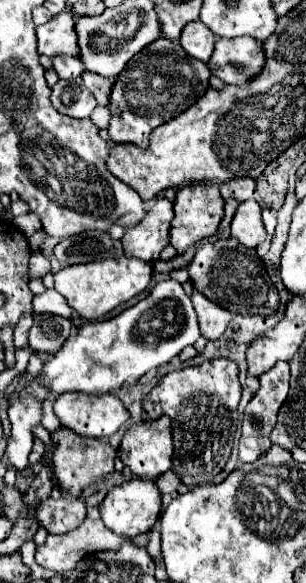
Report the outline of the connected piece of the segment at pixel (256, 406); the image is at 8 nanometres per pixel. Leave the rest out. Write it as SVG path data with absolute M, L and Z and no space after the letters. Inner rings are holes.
M277 362L273 366L273 370L259 376L259 382L261 382L261 386L259 386L257 394L251 398L251 402L247 404L245 416L243 416L243 436L239 440L239 458L245 464L257 460L257 456L265 454L271 446L269 434L271 434L271 430L277 422L277 412L279 412L279 408L285 402L287 392L289 392L289 364L287 362Z

